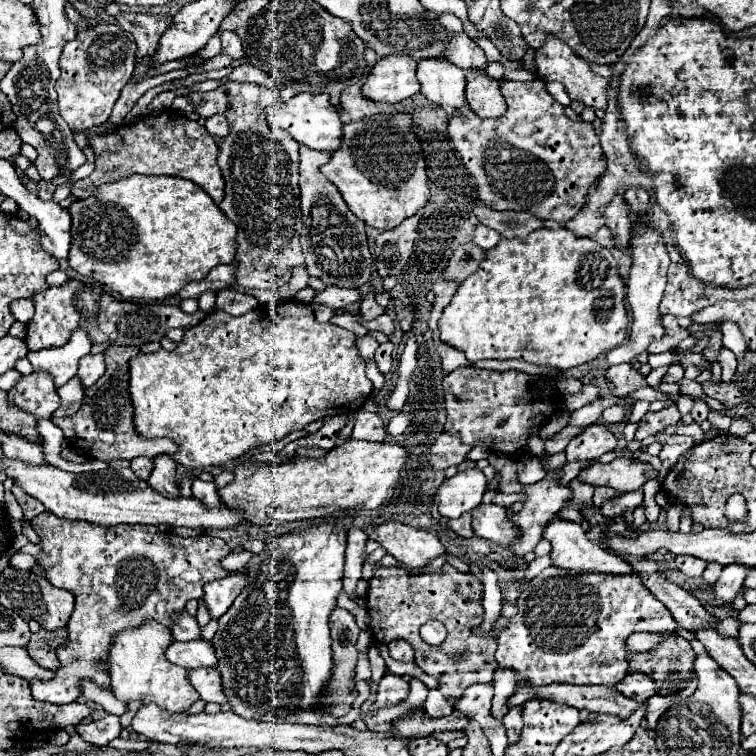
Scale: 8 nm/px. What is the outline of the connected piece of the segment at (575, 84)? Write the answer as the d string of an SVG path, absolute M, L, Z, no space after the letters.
M546 34L544 38L544 46L536 48L534 52L534 60L538 66L538 76L546 82L550 80L558 80L566 86L566 92L572 100L582 100L586 106L590 108L606 108L606 88L608 88L608 78L596 76L588 64L584 64L584 60L580 56L576 56L572 52L572 48L568 48L566 42L562 42L558 36Z

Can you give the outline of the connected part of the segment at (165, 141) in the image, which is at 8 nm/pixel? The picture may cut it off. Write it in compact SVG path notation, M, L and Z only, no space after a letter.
M174 110L142 116L132 126L118 126L116 132L110 134L92 134L88 136L88 146L96 152L96 168L88 178L82 178L70 186L70 194L76 198L88 198L100 184L128 174L180 176L202 186L216 204L224 198L224 178L216 164L218 146L214 138L202 124L180 116Z

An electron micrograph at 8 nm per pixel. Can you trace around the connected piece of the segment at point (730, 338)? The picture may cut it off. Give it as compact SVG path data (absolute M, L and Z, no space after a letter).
M722 322L722 328L720 328L720 330L722 330L722 336L724 336L724 338L722 338L724 346L726 346L728 350L732 350L738 358L748 352L748 344L746 344L740 328L738 328L734 322Z

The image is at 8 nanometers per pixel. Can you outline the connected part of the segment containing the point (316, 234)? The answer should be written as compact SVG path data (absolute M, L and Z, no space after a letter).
M300 146L300 208L304 234L300 236L302 252L306 258L306 270L310 276L324 280L328 286L360 288L370 280L372 256L366 242L364 222L356 218L338 188L320 172L320 166L330 160L330 154Z

